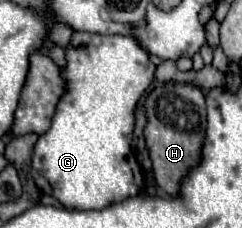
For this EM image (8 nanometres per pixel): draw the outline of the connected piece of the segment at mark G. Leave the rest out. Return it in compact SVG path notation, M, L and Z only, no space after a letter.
M73 31L69 45L65 47L65 61L67 65L61 67L61 77L65 81L65 91L57 103L55 109L55 117L53 123L49 127L49 131L45 135L39 135L39 141L35 145L35 153L33 153L33 167L31 167L31 175L35 179L35 185L39 187L39 191L43 195L53 195L55 199L61 201L61 205L69 207L69 209L105 209L113 203L121 203L129 197L137 197L139 193L143 193L145 189L145 179L143 179L143 171L131 151L131 141L133 141L133 127L135 127L135 107L141 99L141 95L147 91L147 87L151 85L153 77L155 77L155 65L149 61L149 53L141 47L141 43L137 41L137 37L133 35L91 35L91 33L83 33L83 31Z

